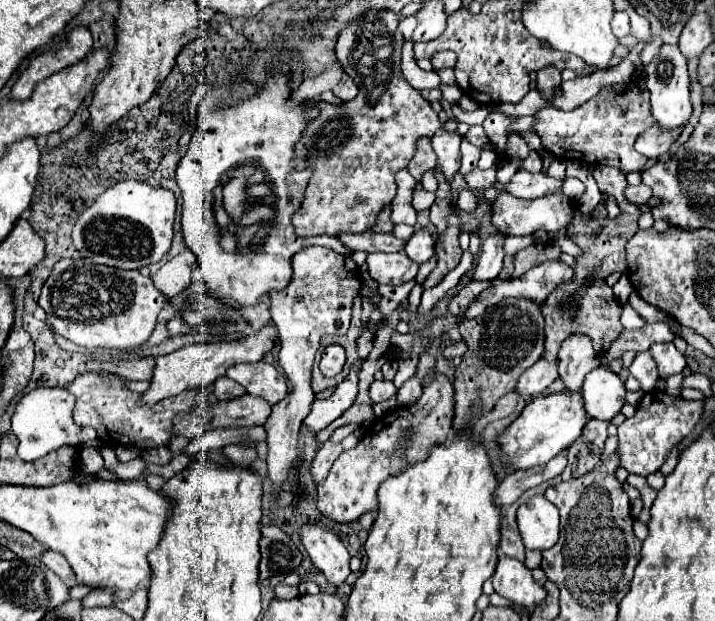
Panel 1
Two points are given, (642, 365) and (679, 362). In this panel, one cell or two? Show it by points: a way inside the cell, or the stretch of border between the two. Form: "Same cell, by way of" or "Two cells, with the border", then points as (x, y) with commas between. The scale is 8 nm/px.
Two cells, with the border (649, 350), (652, 354), (653, 360), (656, 362), (656, 367), (659, 376), (662, 379)

